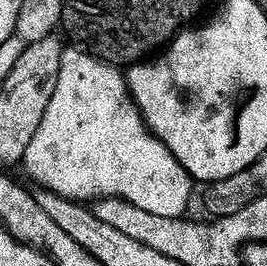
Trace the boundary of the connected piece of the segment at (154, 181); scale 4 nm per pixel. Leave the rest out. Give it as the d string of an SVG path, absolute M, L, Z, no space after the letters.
M78 46L64 47L55 93L21 164L27 167L38 187L47 188L67 200L91 202L104 196L119 196L151 214L177 217L186 213L187 203L191 200L193 181L190 174L147 128L143 115L127 91L124 73L116 65L107 64Z

